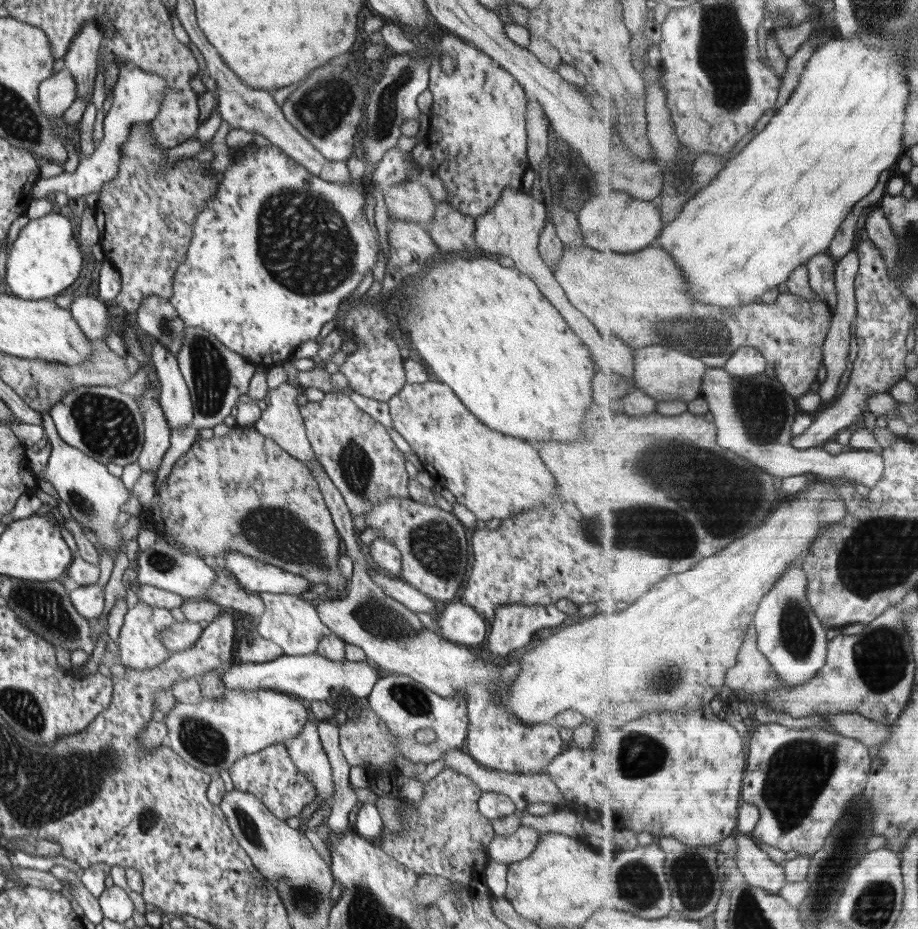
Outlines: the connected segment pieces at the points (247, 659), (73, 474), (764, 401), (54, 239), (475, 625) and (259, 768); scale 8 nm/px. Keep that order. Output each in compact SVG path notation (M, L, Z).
M256 632L242 634L236 642L236 651L233 652L234 662L240 663L268 662L284 654L284 649L279 644L265 639Z
M43 412L41 416L43 418L42 428L51 443L52 450L45 470L38 474L38 481L50 482L59 497L69 506L72 516L81 525L81 528L92 531L96 539L94 545L99 550L106 549L109 554L116 554L124 538L116 520L123 509L133 504L131 491L126 488L121 478L116 478L108 472L106 465L66 444L58 436L56 425L49 412Z
M710 367L703 392L716 417L720 445L756 462L781 481L802 474L816 474L840 480L852 479L872 488L887 474L886 458L878 452L844 449L840 454L832 454L823 447L805 451L794 446L795 422L803 412L801 402L790 394L772 370L756 376L738 377L726 367Z
M49 213L29 220L7 254L3 288L24 300L53 300L76 282L82 268L82 253L74 238L72 220L60 213Z
M446 602L445 609L440 612L436 621L436 632L453 643L466 646L480 644L488 635L484 616L463 602Z
M284 743L273 744L248 756L239 758L229 768L233 789L253 794L274 816L287 820L302 814L316 797L312 783L296 768Z

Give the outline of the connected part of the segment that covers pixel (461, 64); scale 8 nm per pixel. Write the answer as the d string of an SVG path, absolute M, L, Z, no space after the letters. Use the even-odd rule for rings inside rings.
M454 35L444 36L439 43L427 47L431 58L429 89L433 103L428 116L430 128L427 145L434 150L432 170L448 189L450 206L464 216L476 218L487 214L498 202L501 192L510 188L523 190L523 176L529 166L527 155L527 106L529 100L523 86L500 67L490 56L473 44ZM437 50L445 50L456 60L456 71L448 75L442 71Z

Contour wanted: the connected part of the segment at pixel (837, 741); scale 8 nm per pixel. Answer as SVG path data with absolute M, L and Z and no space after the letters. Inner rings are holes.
M780 723L758 724L749 739L751 753L744 799L757 804L763 814L752 836L760 843L773 845L785 852L795 850L802 855L815 855L825 847L832 830L846 814L848 804L869 787L876 751L865 742L840 732L823 728L798 730Z

